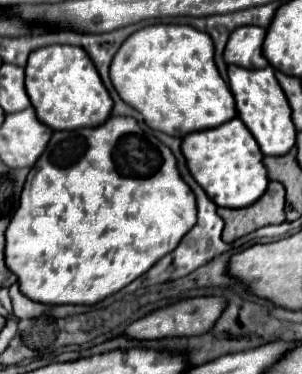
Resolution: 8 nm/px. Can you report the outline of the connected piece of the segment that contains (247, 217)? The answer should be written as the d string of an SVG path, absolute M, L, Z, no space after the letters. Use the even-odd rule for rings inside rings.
M269 182L269 190L247 208L239 210L219 208L219 216L225 222L223 242L233 242L263 226L285 222L283 208L285 208L285 188L279 182Z

